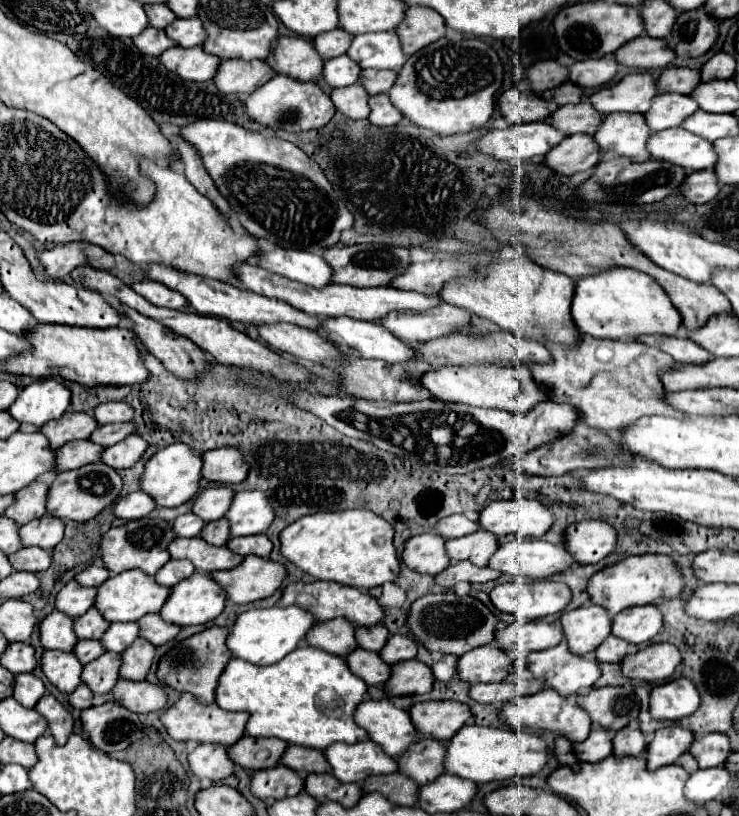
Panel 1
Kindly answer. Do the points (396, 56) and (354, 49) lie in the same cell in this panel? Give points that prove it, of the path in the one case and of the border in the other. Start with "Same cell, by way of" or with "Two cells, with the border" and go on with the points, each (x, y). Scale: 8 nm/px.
Same cell, by way of (367, 36), (354, 48)

